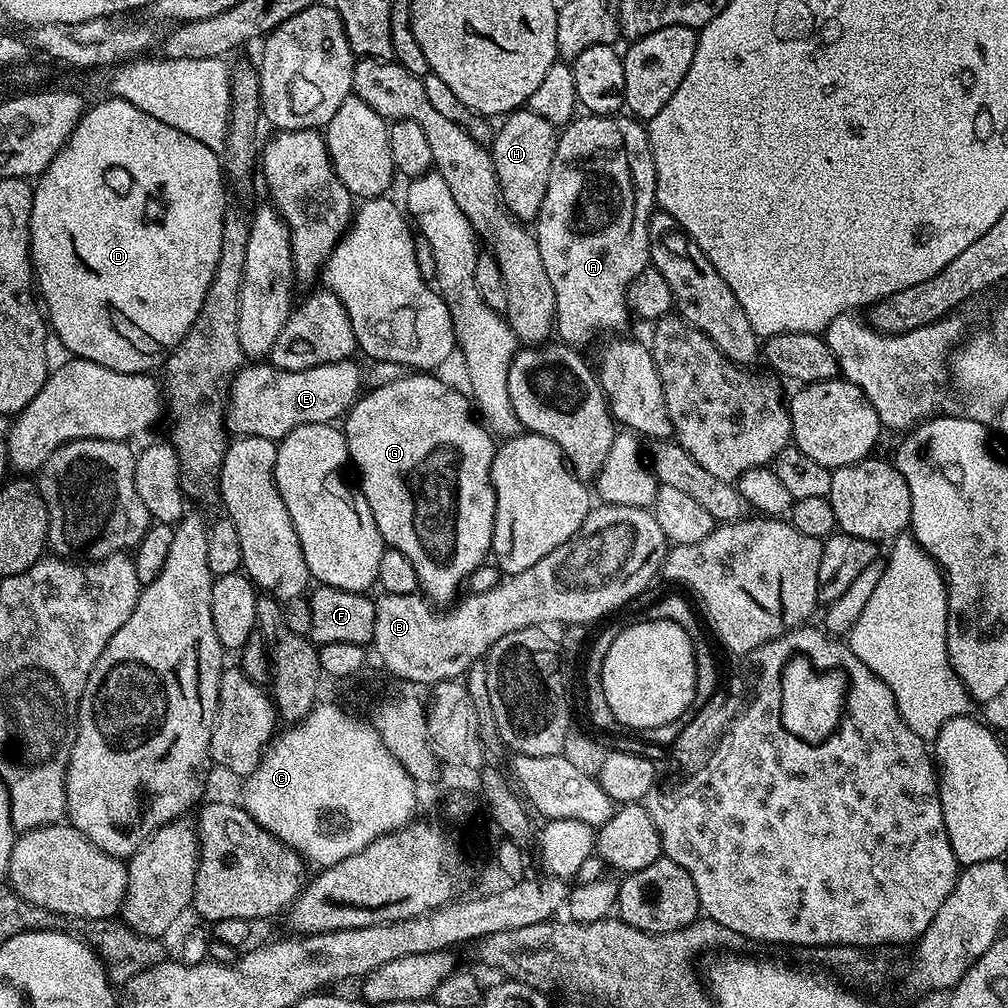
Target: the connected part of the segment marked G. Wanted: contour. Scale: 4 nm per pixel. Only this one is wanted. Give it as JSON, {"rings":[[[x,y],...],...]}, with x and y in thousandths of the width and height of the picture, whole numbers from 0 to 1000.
{"rings":[[[407,371],[398,378],[362,388],[339,417],[345,455],[357,471],[356,486],[367,502],[367,510],[371,510],[371,518],[375,518],[382,541],[399,546],[407,554],[420,590],[433,601],[453,594],[452,586],[464,570],[485,555],[490,530],[488,459],[494,440],[470,412],[465,394],[457,389],[439,381],[433,371]]]}

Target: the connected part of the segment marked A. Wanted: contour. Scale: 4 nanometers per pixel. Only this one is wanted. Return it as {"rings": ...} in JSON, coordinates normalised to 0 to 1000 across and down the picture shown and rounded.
{"rings":[[[579,113],[568,118],[552,140],[550,165],[546,165],[542,196],[538,196],[536,210],[530,219],[530,233],[538,252],[538,264],[542,264],[546,284],[550,284],[550,329],[564,343],[583,341],[594,329],[614,330],[611,328],[625,317],[623,285],[639,266],[644,265],[643,249],[647,237],[643,231],[643,218],[652,205],[651,170],[648,147],[643,140],[645,131],[639,127],[642,126],[636,120],[623,113]]]}

